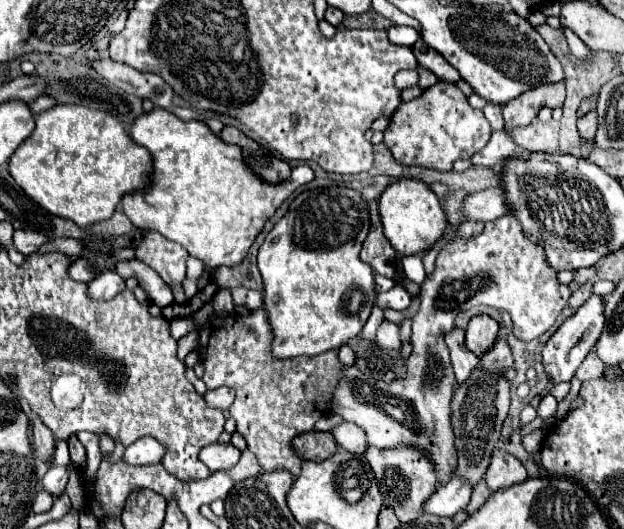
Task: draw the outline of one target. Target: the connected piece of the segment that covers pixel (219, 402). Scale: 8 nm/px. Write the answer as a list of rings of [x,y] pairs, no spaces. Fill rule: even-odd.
[[[221,387],[215,390],[209,390],[204,398],[209,406],[222,411],[229,409],[235,399],[235,391],[228,387]]]

